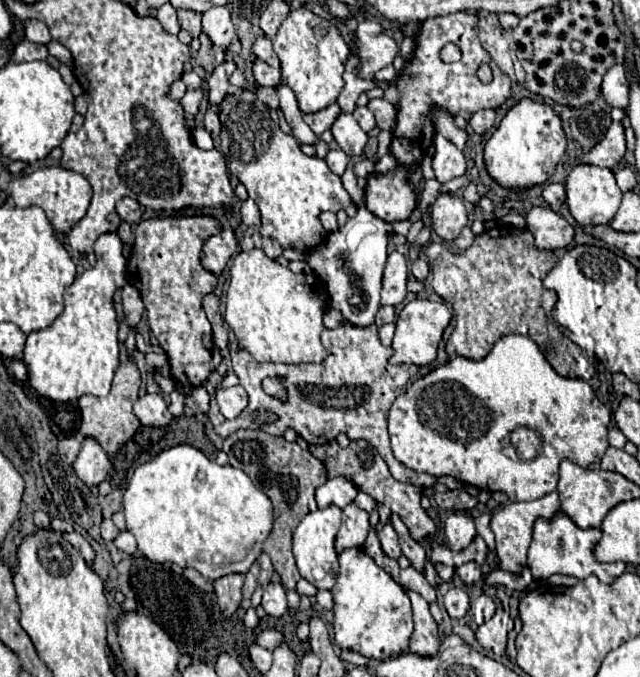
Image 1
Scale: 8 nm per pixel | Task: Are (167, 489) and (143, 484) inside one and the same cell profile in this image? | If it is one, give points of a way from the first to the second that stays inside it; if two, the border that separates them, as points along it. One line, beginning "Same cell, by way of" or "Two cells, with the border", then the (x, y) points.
Same cell, by way of (156, 483)

